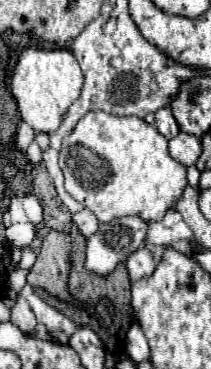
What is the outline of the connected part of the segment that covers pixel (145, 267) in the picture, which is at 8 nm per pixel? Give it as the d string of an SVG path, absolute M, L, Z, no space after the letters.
M144 246L138 248L136 252L132 252L126 260L126 270L128 270L128 276L132 282L152 276L154 268L156 268L156 262L154 262L150 250L146 250Z

